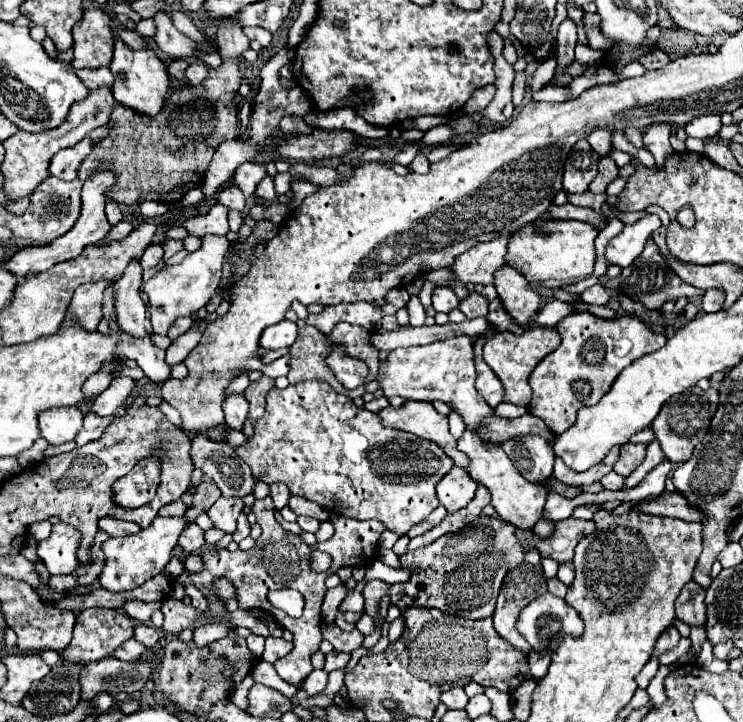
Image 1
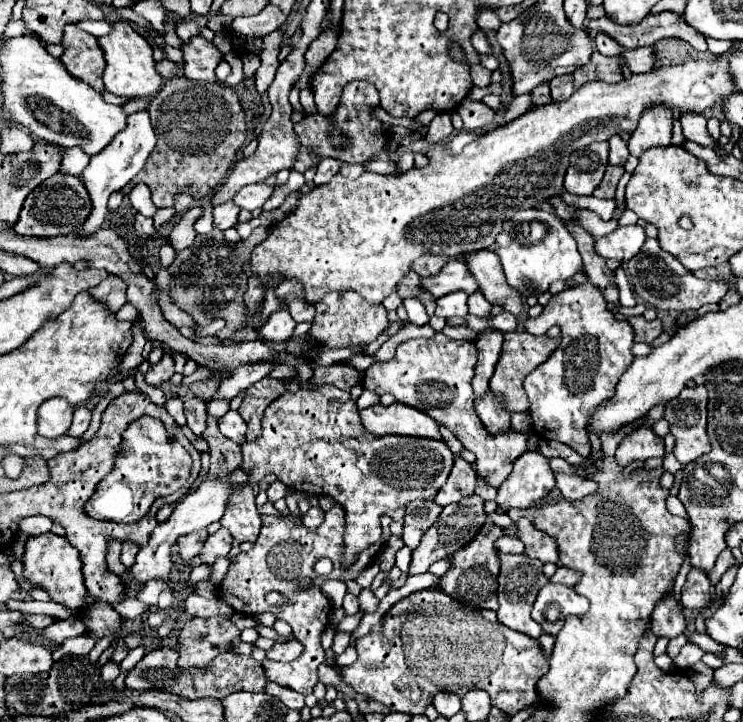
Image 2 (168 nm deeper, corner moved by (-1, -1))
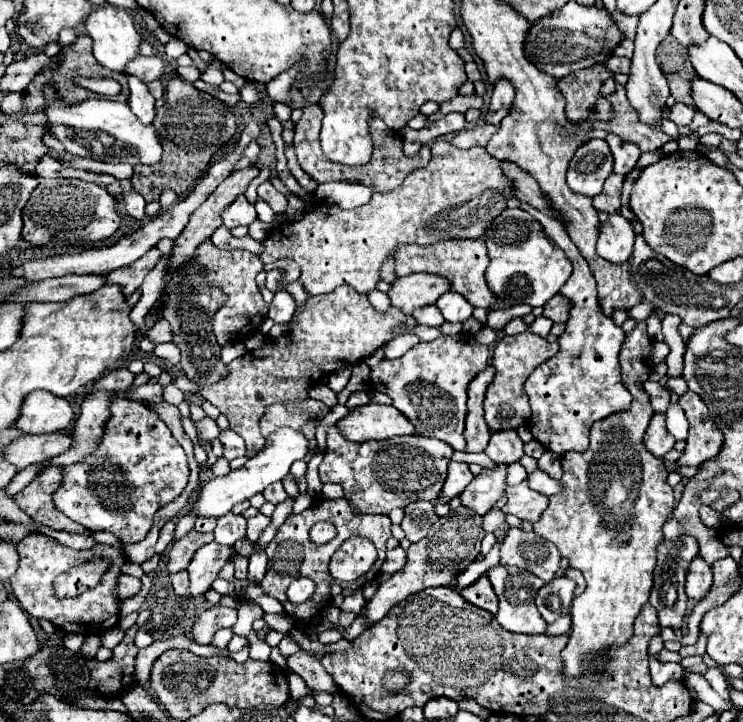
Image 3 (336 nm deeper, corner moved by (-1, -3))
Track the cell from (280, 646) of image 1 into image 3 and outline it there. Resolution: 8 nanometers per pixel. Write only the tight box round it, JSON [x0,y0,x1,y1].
[286,651,336,695]

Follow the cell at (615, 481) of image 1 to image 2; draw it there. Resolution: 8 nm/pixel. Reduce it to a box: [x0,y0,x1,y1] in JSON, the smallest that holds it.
[556,473,598,501]

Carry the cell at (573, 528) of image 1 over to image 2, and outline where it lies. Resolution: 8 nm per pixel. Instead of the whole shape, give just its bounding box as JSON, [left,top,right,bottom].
[516,517,558,563]

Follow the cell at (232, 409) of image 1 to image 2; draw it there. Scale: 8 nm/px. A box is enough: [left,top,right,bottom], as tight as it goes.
[220,411,246,443]

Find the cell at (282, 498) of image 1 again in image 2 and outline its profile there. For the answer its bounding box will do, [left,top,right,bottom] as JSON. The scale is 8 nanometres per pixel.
[266,481,288,503]

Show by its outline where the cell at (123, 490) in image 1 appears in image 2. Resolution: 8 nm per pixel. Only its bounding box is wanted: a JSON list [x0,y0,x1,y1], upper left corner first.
[86,417,192,523]

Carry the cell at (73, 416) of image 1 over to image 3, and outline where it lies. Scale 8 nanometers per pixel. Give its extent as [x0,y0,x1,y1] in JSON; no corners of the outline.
[16,391,74,434]

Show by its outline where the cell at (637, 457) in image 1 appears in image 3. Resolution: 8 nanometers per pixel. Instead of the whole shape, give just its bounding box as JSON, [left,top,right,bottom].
[644,413,676,457]

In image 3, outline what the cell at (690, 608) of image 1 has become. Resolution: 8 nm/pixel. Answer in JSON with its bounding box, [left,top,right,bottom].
[686,555,712,601]

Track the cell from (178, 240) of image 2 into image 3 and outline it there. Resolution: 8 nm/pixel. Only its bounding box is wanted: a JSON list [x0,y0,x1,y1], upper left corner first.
[130,257,168,325]

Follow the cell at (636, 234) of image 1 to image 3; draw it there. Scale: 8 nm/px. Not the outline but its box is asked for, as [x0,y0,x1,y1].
[598,215,634,263]

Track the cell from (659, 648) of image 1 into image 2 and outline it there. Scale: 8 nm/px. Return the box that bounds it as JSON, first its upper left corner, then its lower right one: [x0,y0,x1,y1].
[650,593,684,639]

